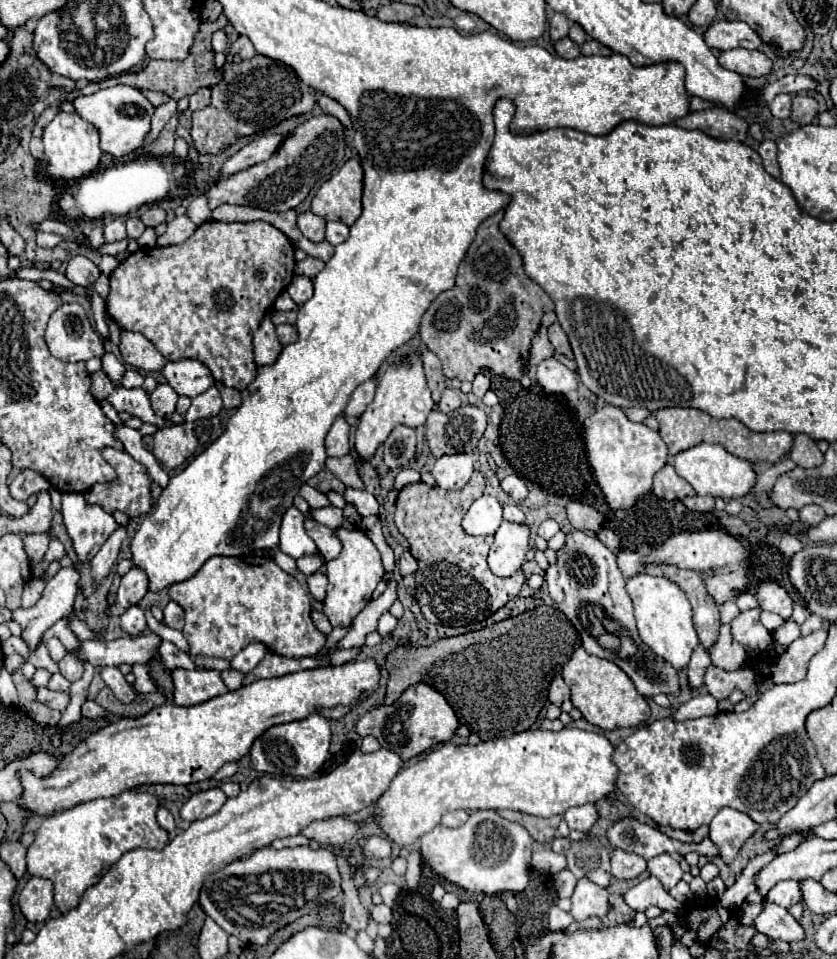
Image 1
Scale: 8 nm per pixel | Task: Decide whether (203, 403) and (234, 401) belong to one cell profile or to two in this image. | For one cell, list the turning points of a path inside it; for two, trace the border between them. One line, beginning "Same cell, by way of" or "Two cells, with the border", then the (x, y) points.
Two cells, with the border (214, 385), (220, 391), (221, 399), (223, 400), (224, 411)

